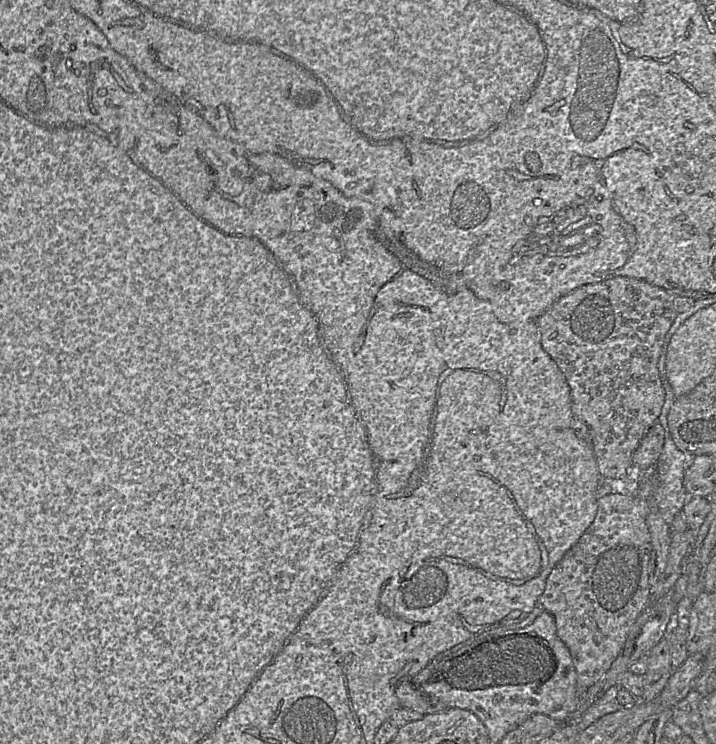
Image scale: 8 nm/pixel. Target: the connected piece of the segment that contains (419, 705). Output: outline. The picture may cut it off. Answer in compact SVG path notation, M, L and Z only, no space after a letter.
M410 678L398 681L395 694L400 702L400 707L407 708L423 715L437 713L447 709L438 697L425 692L422 687L414 685Z

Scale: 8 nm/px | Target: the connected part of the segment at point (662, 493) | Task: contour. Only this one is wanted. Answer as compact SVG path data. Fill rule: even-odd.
M663 380L662 385L665 391L665 398L658 417L658 422L661 424L664 430L664 443L661 454L654 468L654 499L659 507L663 519L668 525L671 525L675 515L682 510L684 504L689 498L689 495L684 487L684 474L686 469L692 464L695 455L679 450L672 439L668 428L667 417L669 410L676 399L676 396L667 380Z

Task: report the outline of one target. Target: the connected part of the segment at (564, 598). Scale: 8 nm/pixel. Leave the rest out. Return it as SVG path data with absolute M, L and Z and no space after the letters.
M609 493L598 499L597 512L595 518L588 529L583 533L579 540L572 546L563 558L553 567L549 573L543 593L538 603L542 608L548 611L555 620L557 636L564 642L569 649L577 679L577 697L578 692L586 690L597 682L604 673L610 668L613 661L617 658L624 647L631 627L640 613L650 604L650 585L648 565L650 559L651 536L646 523L647 504L637 495L624 495L618 493Z

